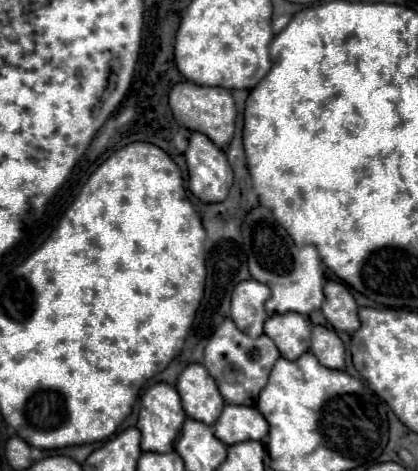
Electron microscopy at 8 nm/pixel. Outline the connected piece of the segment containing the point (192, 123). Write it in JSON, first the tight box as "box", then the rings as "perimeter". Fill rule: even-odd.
{"box":[170,82,236,146],"perimeter":[[[178,82],[170,90],[170,108],[178,124],[186,126],[192,132],[206,134],[216,146],[226,146],[234,134],[234,120],[236,120],[236,106],[232,92],[228,88],[212,88],[212,86],[198,86],[194,82]]]}

